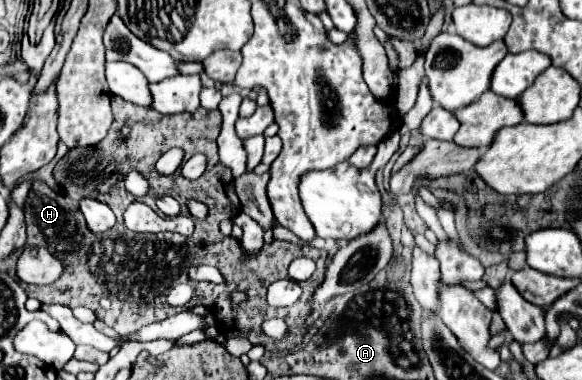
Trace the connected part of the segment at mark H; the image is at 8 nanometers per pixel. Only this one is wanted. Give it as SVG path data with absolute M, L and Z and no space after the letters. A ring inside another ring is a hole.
M113 96L111 106L113 106L115 120L113 120L113 126L109 128L105 142L99 142L93 148L85 148L85 154L77 154L75 150L71 150L67 156L63 156L57 162L55 172L53 172L55 182L57 182L55 190L49 188L41 180L33 182L33 186L29 190L29 196L25 202L27 244L29 246L45 246L57 258L63 258L65 272L63 272L63 278L52 285L37 286L20 282L19 284L26 290L28 297L36 298L43 304L59 303L69 306L69 308L87 306L97 314L99 320L103 320L107 326L111 326L117 334L135 332L141 326L147 326L151 322L167 318L169 314L203 304L209 308L209 312L215 314L217 324L219 324L219 328L223 328L225 336L247 338L251 344L265 346L267 352L285 352L285 350L293 350L297 344L301 344L303 336L307 334L307 328L311 326L309 324L309 316L313 312L311 310L311 296L315 294L317 286L321 286L321 282L325 278L327 252L315 250L311 246L299 246L299 244L291 244L291 242L283 242L283 240L273 240L271 244L265 244L261 248L261 252L257 252L255 256L249 258L249 254L245 252L245 248L241 246L239 240L221 234L219 222L223 218L233 218L239 212L239 198L235 194L231 170L227 166L223 166L219 162L219 156L217 156L217 142L215 140L217 140L219 130L221 130L221 112L199 108L193 114L183 112L183 114L163 116L151 108L143 108L143 106L125 102L123 98L117 98L117 96ZM123 126L131 128L131 134L125 138L121 138ZM173 146L179 146L185 150L183 160L189 160L197 152L207 156L207 168L199 180L187 180L179 174L179 170L171 176L161 176L159 172L155 172L155 162L159 160L159 156ZM135 162L141 162L141 174L149 180L149 186L151 186L149 194L143 198L145 204L155 206L155 200L159 196L169 194L183 204L183 212L187 212L187 208L185 208L187 198L197 198L209 206L209 216L205 220L195 220L194 233L191 238L183 238L183 248L175 248L175 246L153 246L153 248L149 248L149 246L115 246L115 236L125 236L123 234L125 230L121 228L123 226L123 212L127 210L127 206L133 200L137 200L133 194L129 194L125 190L125 176L131 170L135 170L135 166L137 166ZM83 198L101 200L115 212L117 224L109 230L109 236L107 234L93 234L87 228L85 218L79 210L79 202ZM303 254L307 258L315 260L317 270L311 276L311 280L299 282L299 286L303 288L303 296L291 308L285 308L283 314L281 312L275 314L275 316L287 316L289 326L297 326L297 322L299 322L299 328L291 328L289 336L285 340L277 342L277 340L267 338L261 330L263 320L267 320L273 314L267 300L265 300L267 286L281 280L281 278L287 278L289 264ZM199 264L215 266L223 274L224 281L221 284L201 282L199 288L195 288L193 298L187 302L187 306L173 308L167 302L169 290L173 286L177 286L179 278L187 278L185 272L189 266L199 266ZM248 289L249 300L247 302L243 302L241 306L231 304L229 294L240 290L247 294ZM103 296L107 296L111 300L109 312L99 308L99 300Z

